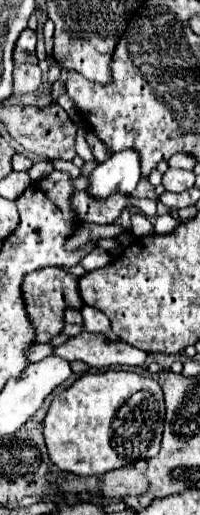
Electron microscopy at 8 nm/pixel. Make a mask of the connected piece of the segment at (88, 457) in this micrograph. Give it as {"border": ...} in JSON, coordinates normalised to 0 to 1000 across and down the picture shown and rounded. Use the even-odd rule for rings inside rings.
{"border":[[[495,722],[495,726],[415,726],[375,746],[315,757],[245,788],[245,800],[215,816],[215,847],[245,893],[325,917],[375,924],[505,924],[545,913],[585,913],[695,893],[745,893],[785,885],[805,870],[805,843],[825,819],[825,781],[805,750],[735,730],[675,722]],[[695,761],[695,773],[655,773]]]}

